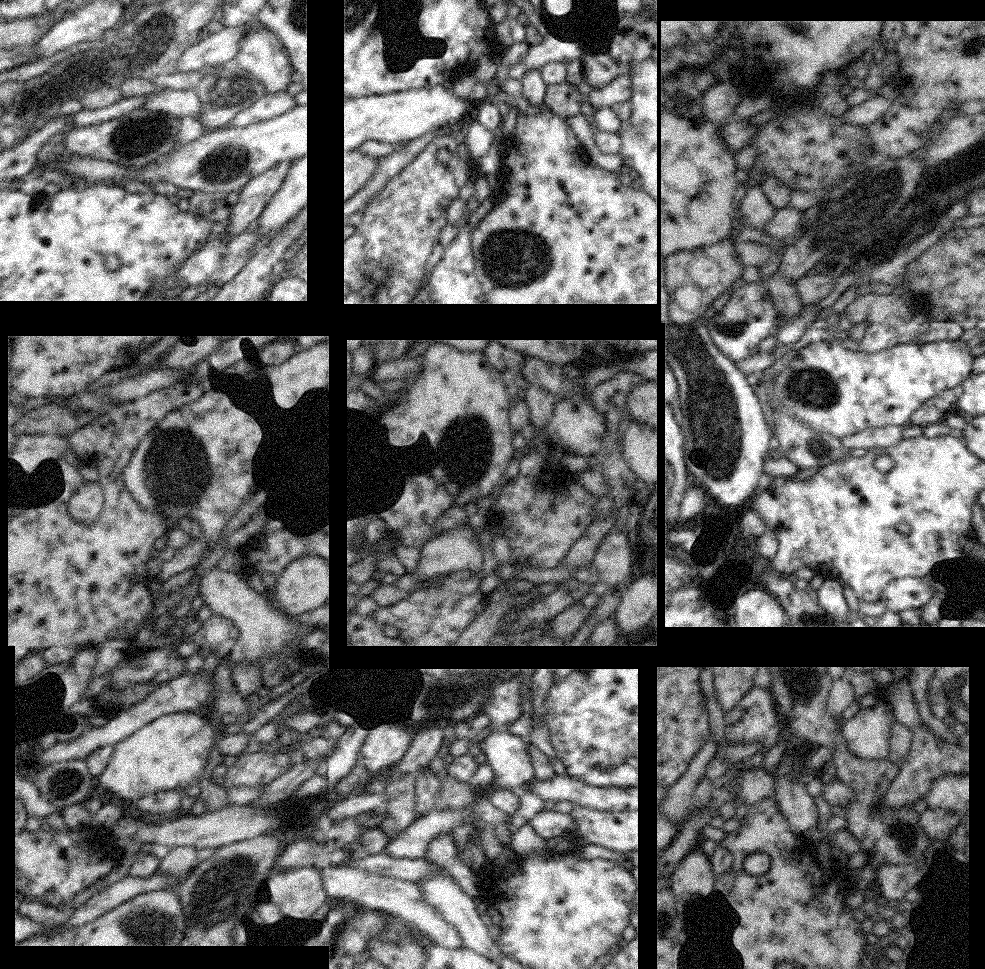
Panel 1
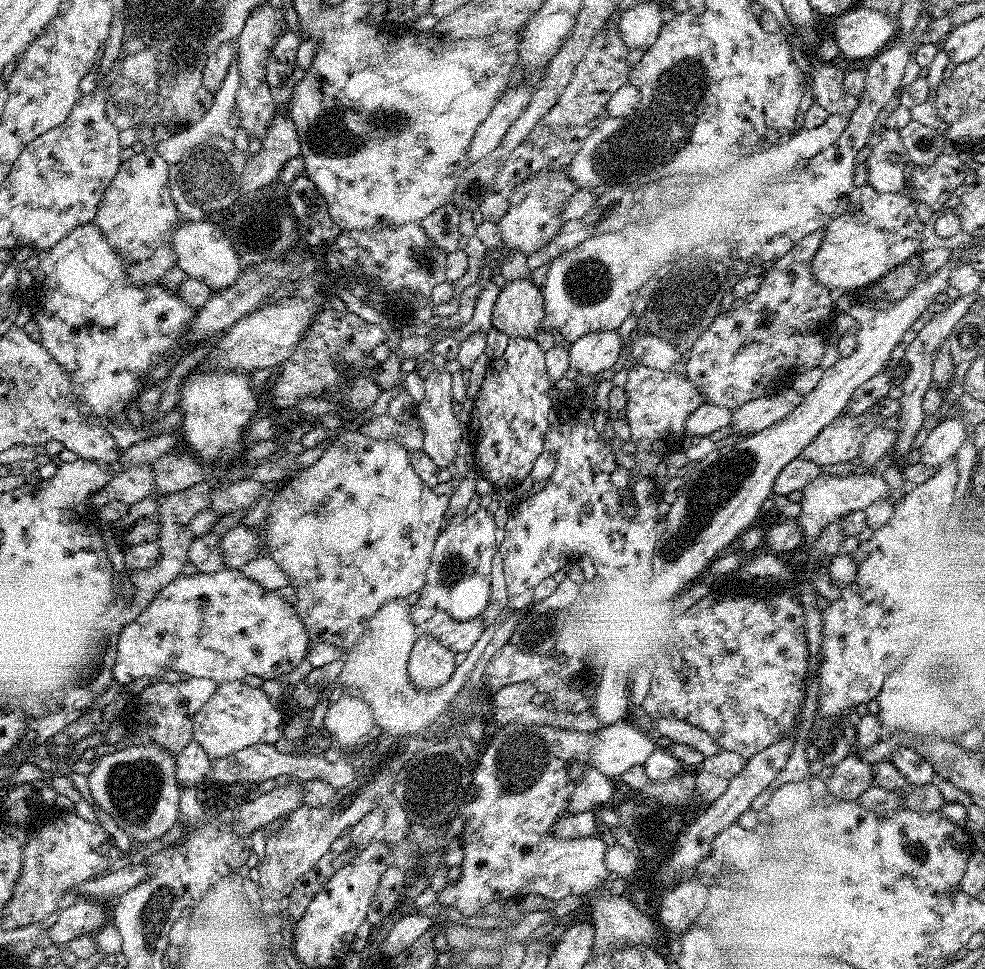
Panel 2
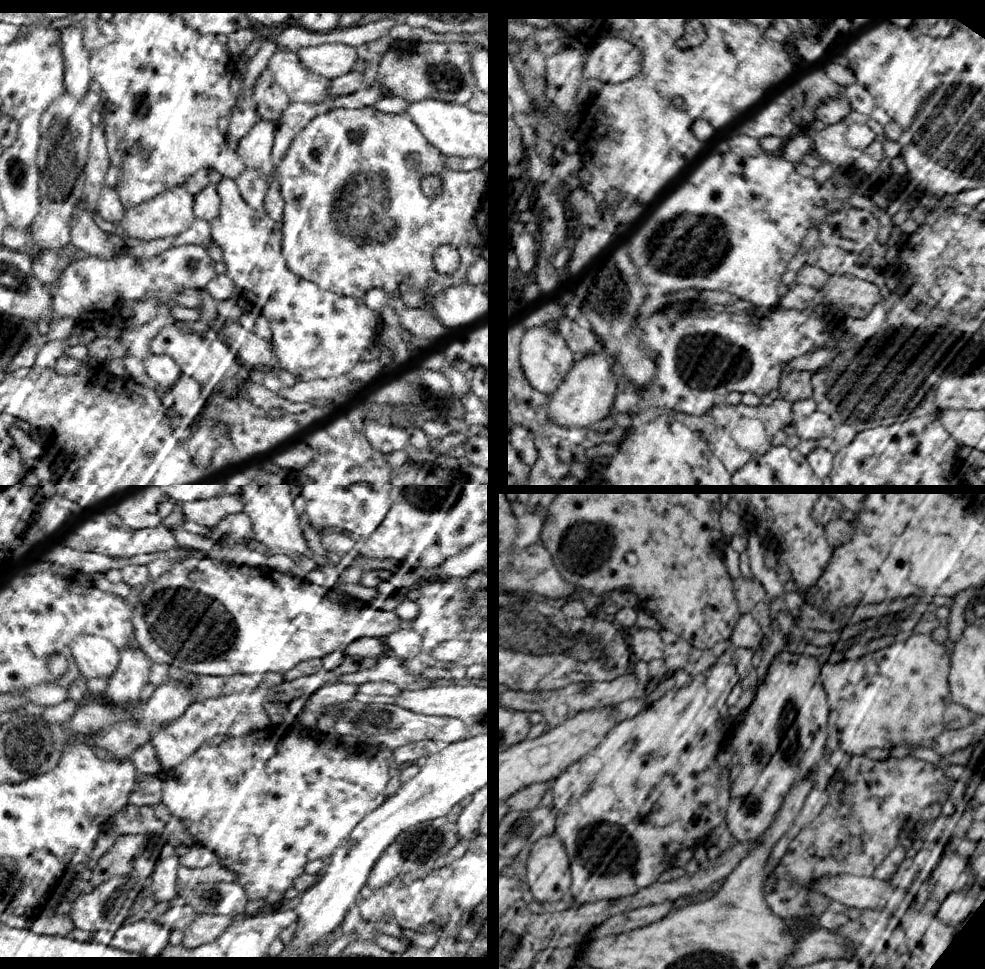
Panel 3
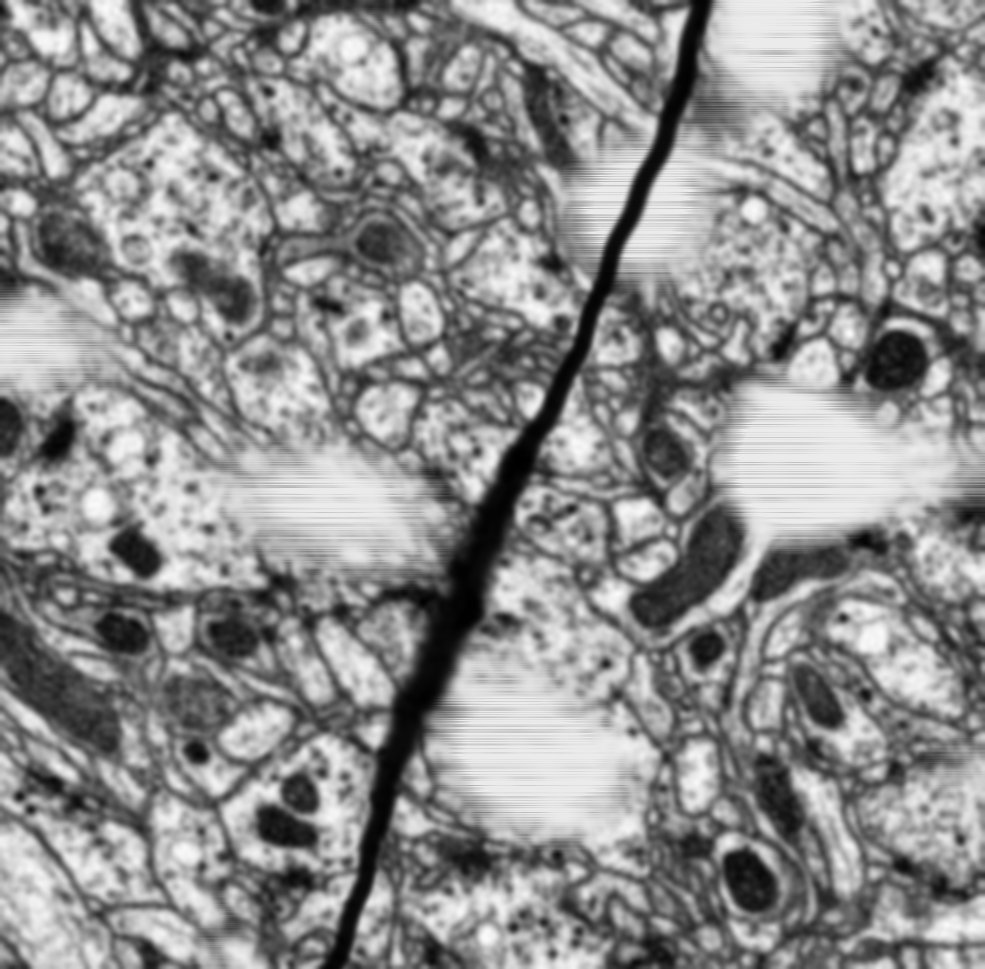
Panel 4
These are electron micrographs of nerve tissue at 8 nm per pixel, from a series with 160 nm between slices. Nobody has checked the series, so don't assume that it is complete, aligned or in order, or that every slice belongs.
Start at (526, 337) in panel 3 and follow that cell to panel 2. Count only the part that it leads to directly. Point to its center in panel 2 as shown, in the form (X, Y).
(459, 637)

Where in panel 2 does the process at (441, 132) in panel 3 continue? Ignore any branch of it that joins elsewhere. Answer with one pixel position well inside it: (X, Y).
(510, 819)

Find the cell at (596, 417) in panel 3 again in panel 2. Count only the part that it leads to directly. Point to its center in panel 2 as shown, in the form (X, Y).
(433, 668)

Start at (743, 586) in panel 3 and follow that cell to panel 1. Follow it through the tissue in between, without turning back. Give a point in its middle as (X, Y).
(564, 100)

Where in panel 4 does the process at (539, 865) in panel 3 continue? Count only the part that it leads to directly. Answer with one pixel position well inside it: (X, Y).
(255, 734)

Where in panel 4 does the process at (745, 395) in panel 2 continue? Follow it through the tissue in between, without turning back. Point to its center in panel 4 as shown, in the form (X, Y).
(442, 161)

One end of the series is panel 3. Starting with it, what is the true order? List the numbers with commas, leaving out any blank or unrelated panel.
3, 1, 4, 2

